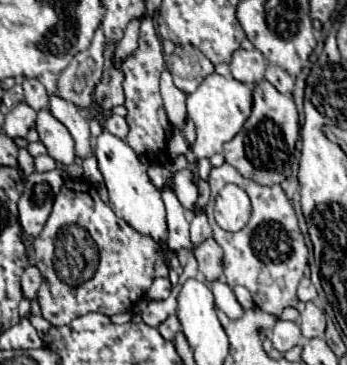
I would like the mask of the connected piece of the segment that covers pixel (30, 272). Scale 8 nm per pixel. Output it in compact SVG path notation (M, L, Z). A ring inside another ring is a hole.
M29 265L21 277L21 289L23 289L23 295L27 299L35 299L37 291L39 291L39 285L41 285L41 271L35 267L35 265Z

